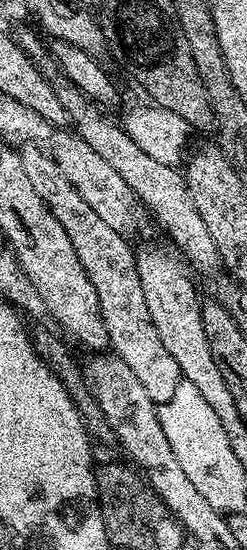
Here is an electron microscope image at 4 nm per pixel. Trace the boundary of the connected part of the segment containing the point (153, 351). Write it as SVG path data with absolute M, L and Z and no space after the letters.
M26 145L20 155L35 192L43 196L43 204L51 208L51 216L55 216L55 220L63 224L67 236L71 236L79 264L83 264L91 284L95 284L95 296L99 296L99 308L112 353L121 358L131 372L135 372L139 384L143 384L153 403L166 402L175 396L175 388L183 381L181 369L179 364L175 364L171 352L163 348L163 340L159 340L159 332L155 332L155 324L151 324L151 312L147 312L147 300L143 300L143 284L139 284L134 247L129 247L125 243L128 242L126 235L115 232L79 196L71 181L63 176L59 165L40 145Z

